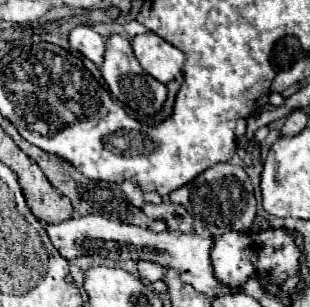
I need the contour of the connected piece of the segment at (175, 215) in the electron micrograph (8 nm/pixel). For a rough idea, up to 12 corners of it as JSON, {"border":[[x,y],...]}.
{"border":[[145,203],[143,213],[169,229],[193,231],[189,211],[177,203]]}

